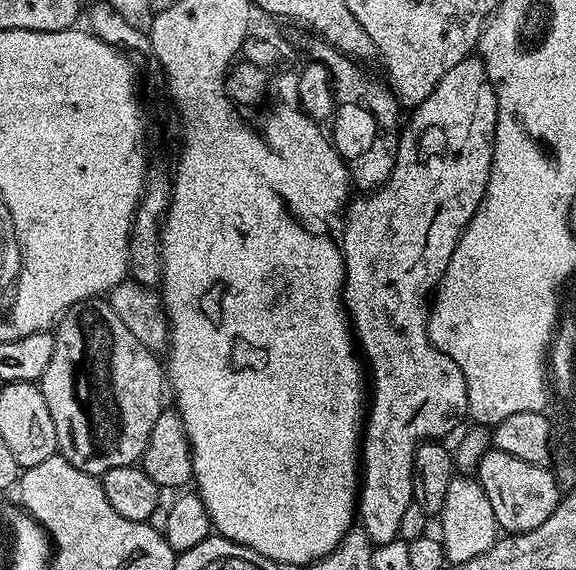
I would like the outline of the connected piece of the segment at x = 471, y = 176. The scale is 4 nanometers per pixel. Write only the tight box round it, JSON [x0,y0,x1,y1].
[340,55,498,546]

